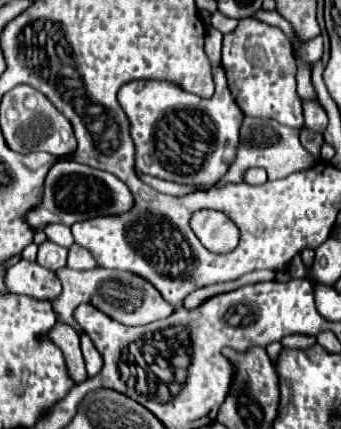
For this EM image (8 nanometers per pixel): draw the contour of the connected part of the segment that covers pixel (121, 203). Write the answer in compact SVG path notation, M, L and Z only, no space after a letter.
M62 159L54 163L44 179L42 201L26 213L26 223L32 227L44 227L48 223L64 223L72 225L76 221L84 221L96 215L118 215L126 213L132 203L132 193L128 187L114 175L92 169L88 165L76 163L72 159Z

